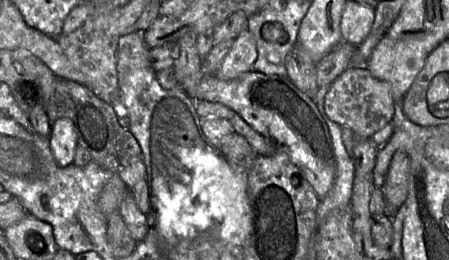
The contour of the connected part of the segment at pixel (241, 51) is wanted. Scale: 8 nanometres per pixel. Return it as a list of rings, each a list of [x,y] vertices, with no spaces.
[[[249,29],[245,30],[234,41],[215,75],[221,80],[236,79],[253,71],[257,56],[255,39]]]

